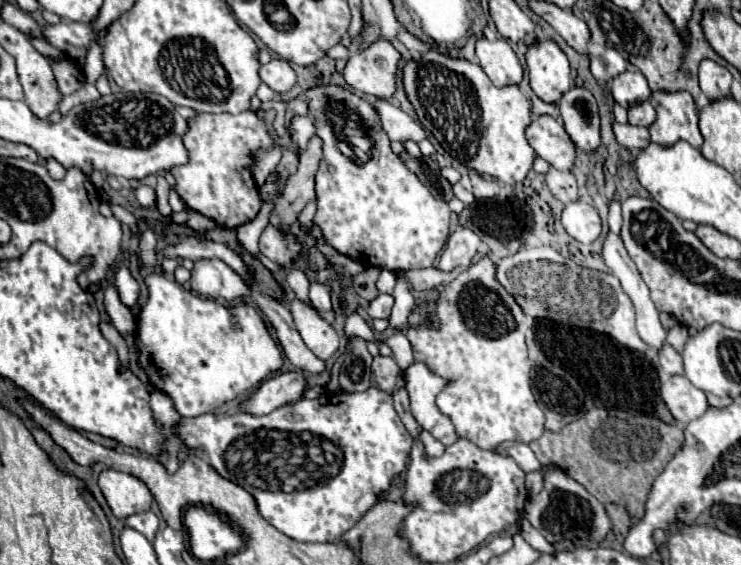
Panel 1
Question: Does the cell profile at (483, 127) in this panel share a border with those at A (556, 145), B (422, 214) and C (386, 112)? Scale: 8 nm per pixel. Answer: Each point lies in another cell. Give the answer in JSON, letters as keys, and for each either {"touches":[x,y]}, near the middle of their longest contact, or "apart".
{"A":{"touches":[527,139]},"B":"apart","C":{"touches":[420,124]}}

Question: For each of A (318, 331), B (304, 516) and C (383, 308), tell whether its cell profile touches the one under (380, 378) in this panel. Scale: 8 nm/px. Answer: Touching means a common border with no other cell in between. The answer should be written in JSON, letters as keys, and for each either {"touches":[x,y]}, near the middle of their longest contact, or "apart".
{"A":"apart","B":{"touches":[382,390]},"C":"apart"}

